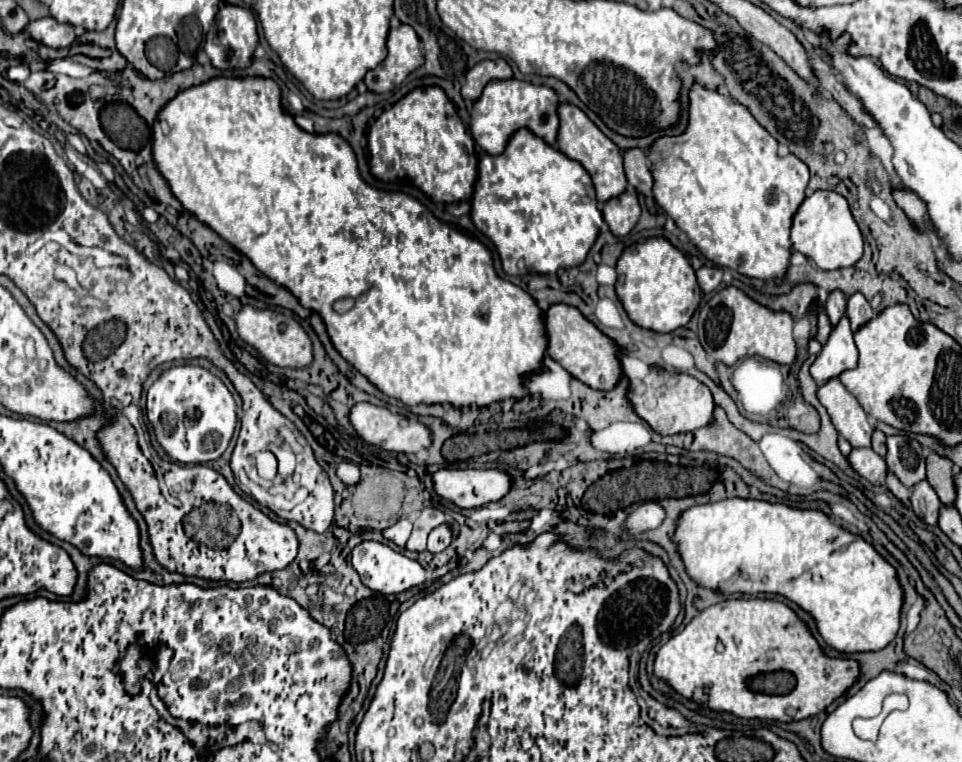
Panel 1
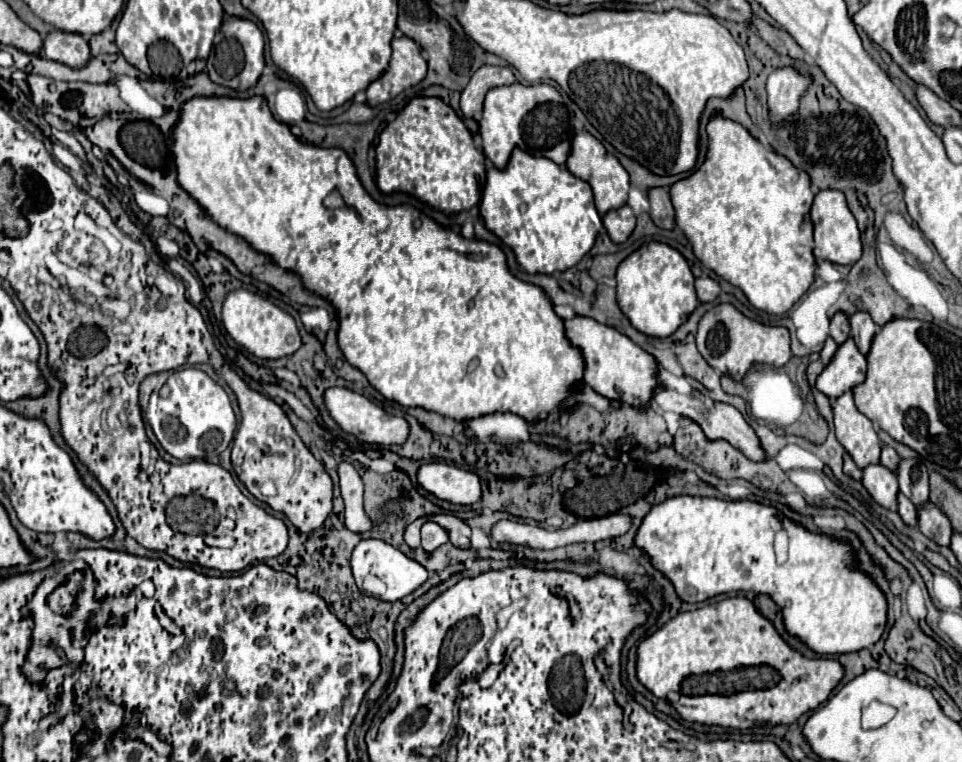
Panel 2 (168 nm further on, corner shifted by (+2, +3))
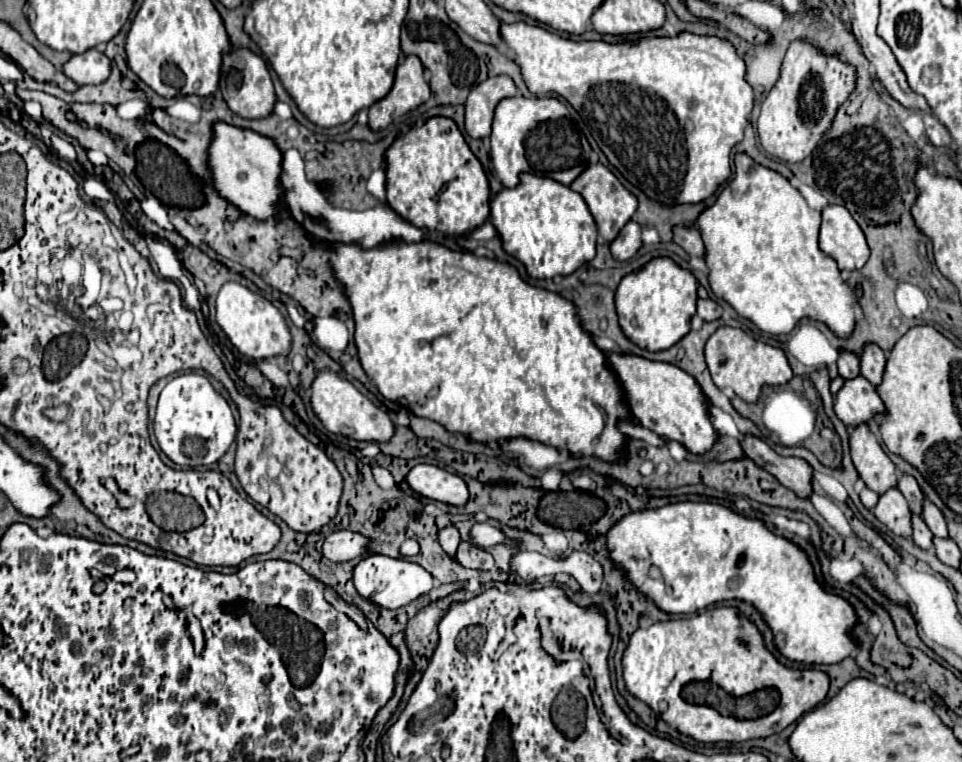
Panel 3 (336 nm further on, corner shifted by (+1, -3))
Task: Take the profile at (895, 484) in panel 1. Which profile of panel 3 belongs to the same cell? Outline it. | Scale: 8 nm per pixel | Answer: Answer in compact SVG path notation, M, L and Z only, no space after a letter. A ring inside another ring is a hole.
M912 515L912 527L914 527L914 543L920 547L920 549L932 549L932 533L928 529L928 525L922 521L922 517L918 515Z

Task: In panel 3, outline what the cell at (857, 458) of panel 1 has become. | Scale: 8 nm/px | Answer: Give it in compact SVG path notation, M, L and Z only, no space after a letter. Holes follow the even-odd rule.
M888 489L876 509L874 509L874 515L878 517L880 523L884 523L894 535L900 535L904 539L912 539L912 513L908 509L908 503L906 499L902 497L902 493L898 489Z

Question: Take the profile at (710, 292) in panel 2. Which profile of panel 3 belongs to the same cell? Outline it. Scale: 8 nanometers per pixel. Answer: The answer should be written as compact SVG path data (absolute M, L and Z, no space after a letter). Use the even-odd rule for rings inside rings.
M698 299L698 315L704 321L716 321L722 315L722 307L712 299Z

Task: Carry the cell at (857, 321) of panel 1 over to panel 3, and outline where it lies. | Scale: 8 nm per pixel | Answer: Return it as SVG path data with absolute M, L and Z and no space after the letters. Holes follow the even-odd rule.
M868 345L860 357L860 373L876 387L882 383L882 373L886 369L886 355L878 345Z

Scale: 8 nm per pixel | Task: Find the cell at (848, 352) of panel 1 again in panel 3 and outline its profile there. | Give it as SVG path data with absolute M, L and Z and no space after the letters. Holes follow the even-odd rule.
M858 375L850 381L844 381L844 387L836 395L834 411L846 427L854 429L864 423L870 425L876 415L886 413L886 407L878 397L874 385L862 375Z

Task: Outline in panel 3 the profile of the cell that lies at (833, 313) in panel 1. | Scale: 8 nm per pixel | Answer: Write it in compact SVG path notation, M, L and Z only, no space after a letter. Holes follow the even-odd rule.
M840 353L840 359L838 359L838 373L842 379L854 379L858 377L860 373L860 361L854 353Z

